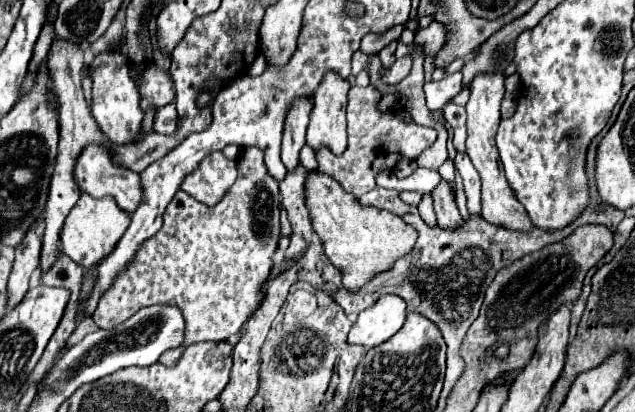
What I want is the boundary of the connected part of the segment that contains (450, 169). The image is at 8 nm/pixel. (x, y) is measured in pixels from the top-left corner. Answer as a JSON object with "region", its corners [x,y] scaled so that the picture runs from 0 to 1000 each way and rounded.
{"region":[[[702,391],[693,410],[693,425],[696,425],[696,434],[709,449],[709,464],[712,464],[712,473],[718,473],[718,444],[715,444],[715,400],[709,396],[709,391]]]}

